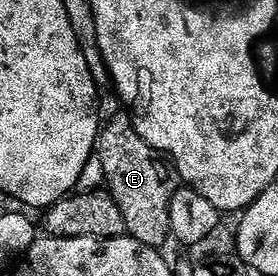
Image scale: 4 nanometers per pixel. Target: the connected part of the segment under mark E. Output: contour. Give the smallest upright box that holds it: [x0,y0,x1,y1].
[95,111,179,247]

